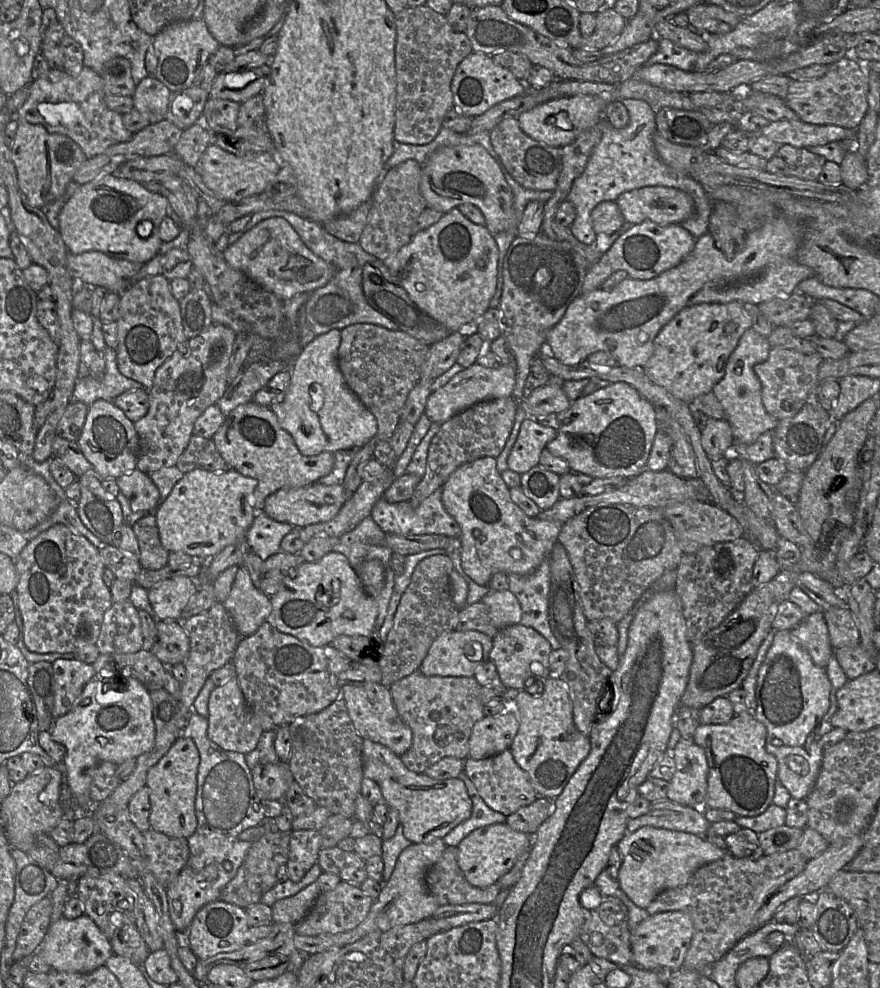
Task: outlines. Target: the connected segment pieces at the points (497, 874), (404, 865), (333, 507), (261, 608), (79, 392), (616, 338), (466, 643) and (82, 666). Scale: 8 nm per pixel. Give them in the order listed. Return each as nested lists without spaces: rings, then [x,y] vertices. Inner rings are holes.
[[[506,823],[477,828],[457,846],[459,868],[471,885],[478,888],[488,887],[504,876],[521,855],[529,855],[533,837],[534,835],[513,830]]]
[[[438,838],[429,843],[412,844],[405,848],[397,858],[390,879],[384,883],[379,897],[373,901],[366,919],[358,927],[337,934],[319,934],[316,936],[295,934],[293,937],[295,949],[309,956],[354,943],[372,932],[387,931],[397,926],[413,924],[430,918],[439,904],[429,892],[425,876],[430,867],[440,859],[446,847],[443,838]]]
[[[314,482],[304,487],[282,488],[275,491],[265,499],[263,511],[275,521],[287,523],[292,527],[305,527],[332,519],[347,499],[348,494],[342,485]]]
[[[240,565],[227,599],[222,603],[241,637],[254,633],[271,612],[270,597],[257,589]]]
[[[108,346],[101,351],[105,361],[105,372],[102,378],[96,379],[89,375],[77,379],[70,402],[82,402],[90,406],[97,400],[113,402],[119,395],[144,387],[132,379],[123,376],[117,367],[116,352]]]
[[[783,213],[768,218],[756,230],[747,233],[744,245],[734,257],[728,258],[716,246],[708,232],[696,239],[694,249],[674,268],[650,280],[626,278],[610,290],[602,288],[580,294],[567,308],[561,320],[546,335],[546,343],[553,357],[566,365],[587,360],[595,352],[610,353],[617,365],[627,368],[643,368],[654,351],[654,339],[683,308],[701,303],[726,304],[733,301],[761,304],[778,297],[789,296],[797,291],[800,282],[814,276],[808,266],[797,262],[800,247],[800,227],[793,224]],[[645,332],[648,340],[640,343],[638,335]]]
[[[478,631],[444,632],[433,641],[419,671],[425,676],[474,677],[478,668],[490,661],[492,643],[492,638]]]
[[[57,659],[52,663],[54,671],[54,703],[52,716],[54,719],[68,713],[76,704],[87,682],[95,677],[91,664],[78,659]]]

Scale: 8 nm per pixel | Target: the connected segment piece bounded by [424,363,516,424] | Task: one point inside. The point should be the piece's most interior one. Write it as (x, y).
(475, 384)

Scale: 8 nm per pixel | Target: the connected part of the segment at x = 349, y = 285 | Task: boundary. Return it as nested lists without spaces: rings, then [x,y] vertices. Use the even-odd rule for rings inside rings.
[[[264,210],[251,214],[249,222],[239,231],[228,235],[229,245],[237,241],[243,233],[254,227],[257,223],[272,217],[285,219],[299,235],[304,245],[327,263],[335,268],[334,276],[323,287],[317,288],[309,294],[306,303],[299,311],[299,338],[301,347],[305,347],[318,335],[330,330],[343,328],[353,324],[373,324],[388,330],[398,330],[395,323],[377,312],[367,302],[362,289],[362,270],[365,264],[377,258],[367,253],[360,244],[349,243],[330,235],[319,223],[302,218],[295,213],[284,210]]]

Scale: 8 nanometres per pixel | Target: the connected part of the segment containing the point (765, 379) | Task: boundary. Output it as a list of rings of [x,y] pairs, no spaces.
[[[772,347],[767,360],[754,366],[754,372],[761,383],[761,399],[766,412],[778,421],[796,415],[817,384],[818,370],[823,360],[818,352],[803,354]]]

